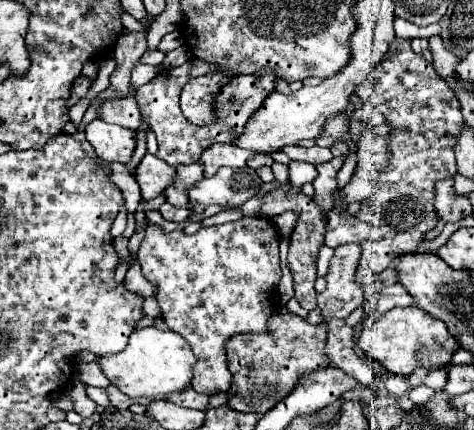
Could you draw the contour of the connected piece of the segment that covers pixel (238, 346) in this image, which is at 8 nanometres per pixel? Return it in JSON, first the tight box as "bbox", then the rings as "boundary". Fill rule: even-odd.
{"bbox":[226,307,328,413],"boundary":[[[286,307],[278,309],[268,319],[268,329],[262,333],[242,333],[226,341],[228,369],[232,373],[232,385],[228,389],[228,407],[240,413],[268,413],[296,387],[296,383],[308,375],[308,371],[320,371],[328,367],[324,353],[328,337],[328,325],[312,325],[306,319],[290,313]]]}

